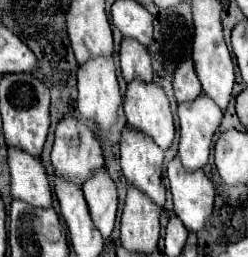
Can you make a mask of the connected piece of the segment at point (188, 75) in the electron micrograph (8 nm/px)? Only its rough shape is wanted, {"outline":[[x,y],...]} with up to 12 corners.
{"outline":[[190,59],[174,73],[178,105],[198,99],[202,93]]}

